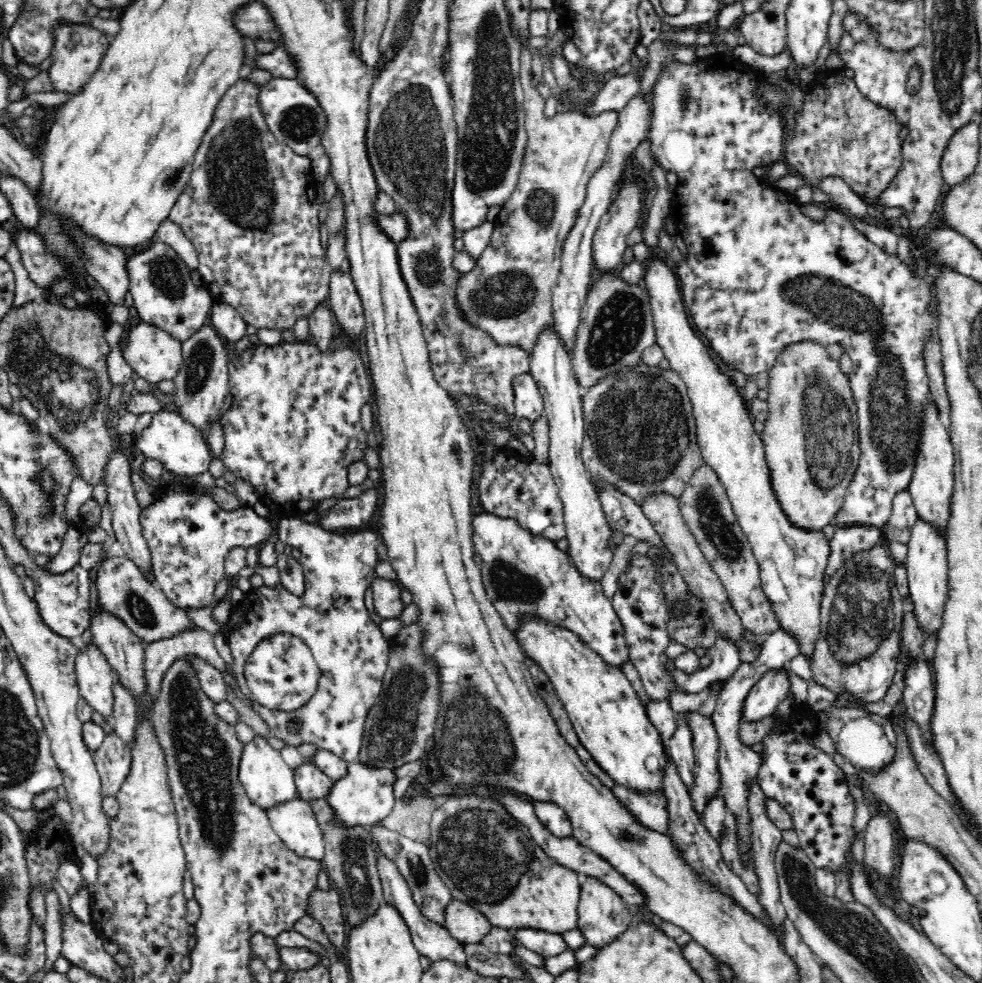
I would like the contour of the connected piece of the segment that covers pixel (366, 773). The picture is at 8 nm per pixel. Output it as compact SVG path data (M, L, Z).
M358 759L348 762L348 774L333 783L327 794L330 805L336 809L338 819L344 825L369 826L384 820L396 802L394 784L396 784L395 768L376 767L360 763Z

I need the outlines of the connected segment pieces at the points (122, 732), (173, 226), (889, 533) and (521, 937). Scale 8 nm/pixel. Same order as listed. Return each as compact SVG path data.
M118 678L113 686L113 718L113 733L130 744L137 730L136 697Z
M166 217L158 226L155 237L174 248L190 271L198 270L198 253L193 243L184 235L182 227Z
M906 488L896 492L894 498L892 498L892 508L888 520L882 526L888 542L907 544L909 528L917 518L918 514L910 491Z
M524 929L512 931L512 937L528 950L534 950L544 958L554 958L569 949L562 935L543 932L540 930Z

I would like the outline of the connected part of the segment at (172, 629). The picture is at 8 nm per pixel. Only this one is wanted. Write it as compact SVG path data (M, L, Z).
M127 555L106 557L96 574L98 600L107 612L118 616L143 643L156 642L174 633L196 626L187 612L178 608L153 582L150 582L139 566Z

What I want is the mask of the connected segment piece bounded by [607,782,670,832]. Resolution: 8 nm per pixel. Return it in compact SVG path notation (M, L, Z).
M616 782L607 785L620 801L626 803L642 825L660 832L668 830L670 813L668 813L668 797L663 787L653 791L636 791Z

